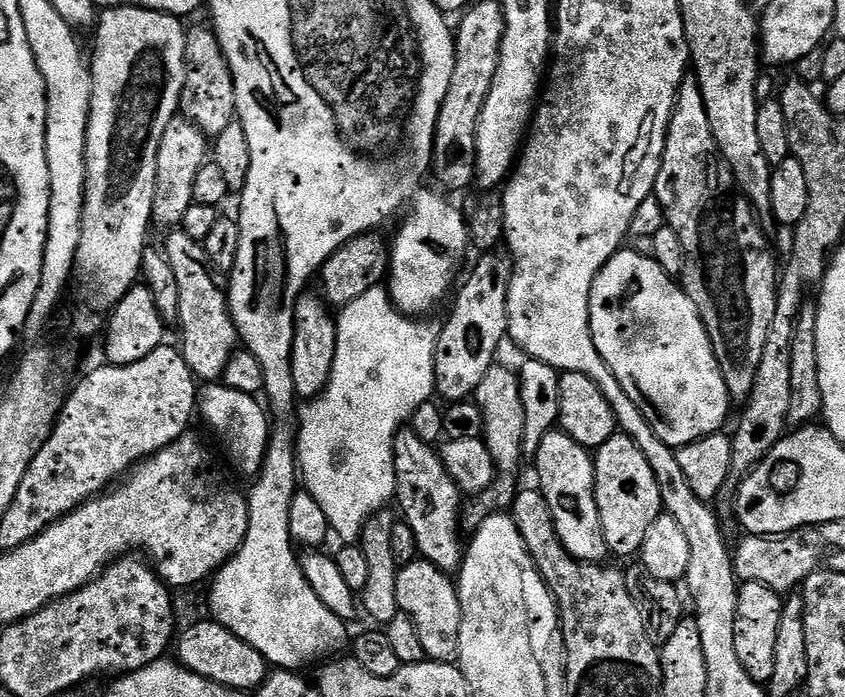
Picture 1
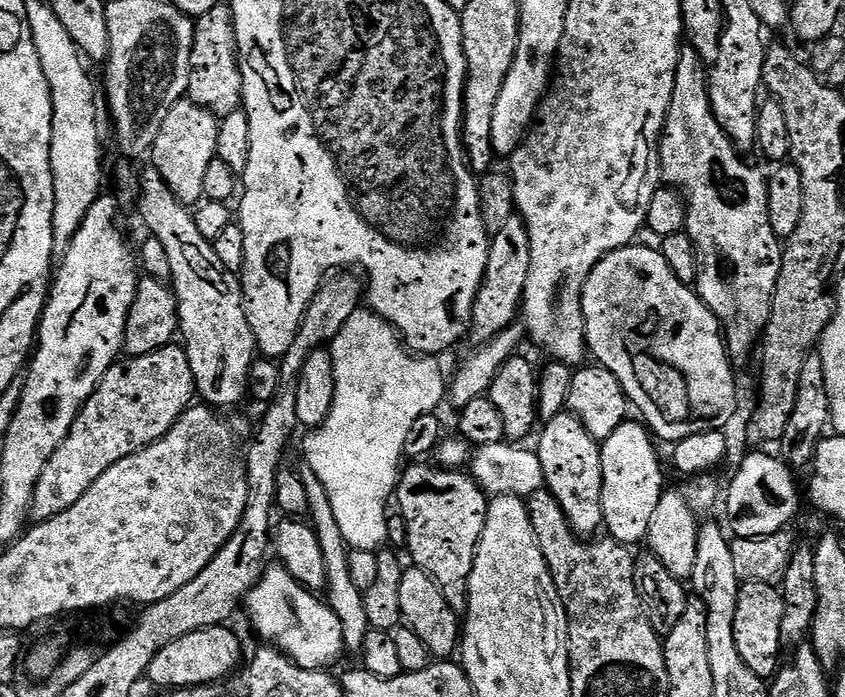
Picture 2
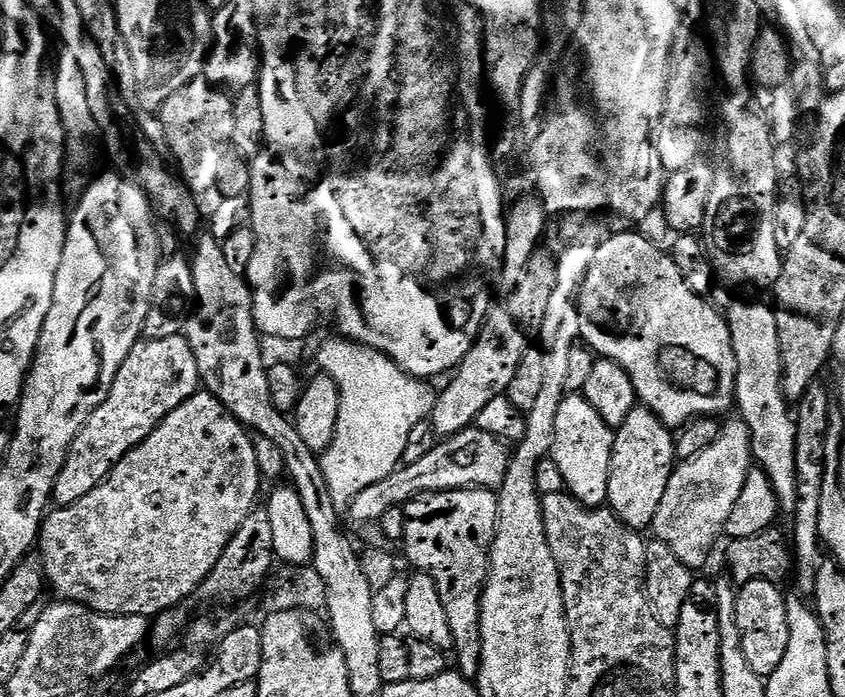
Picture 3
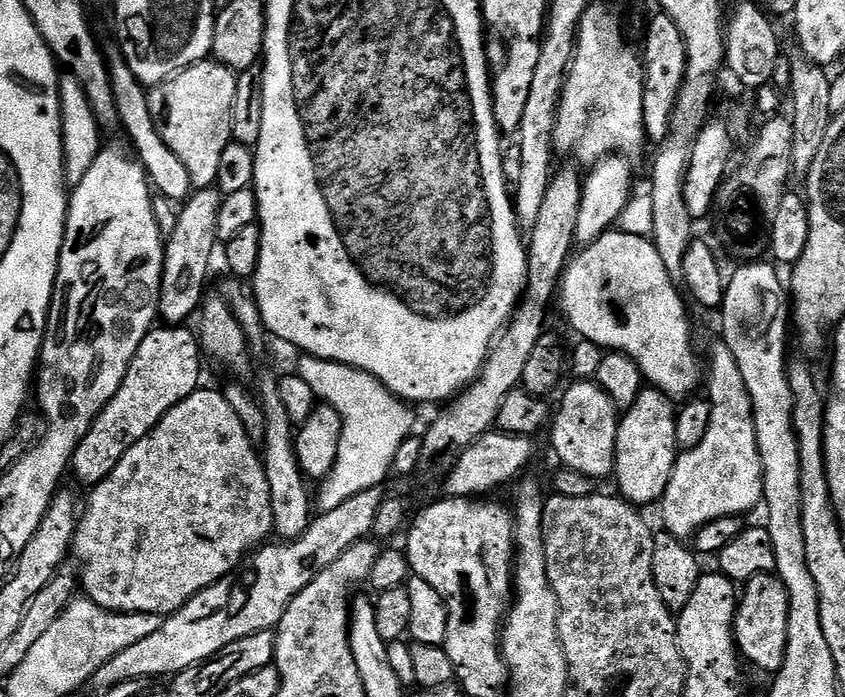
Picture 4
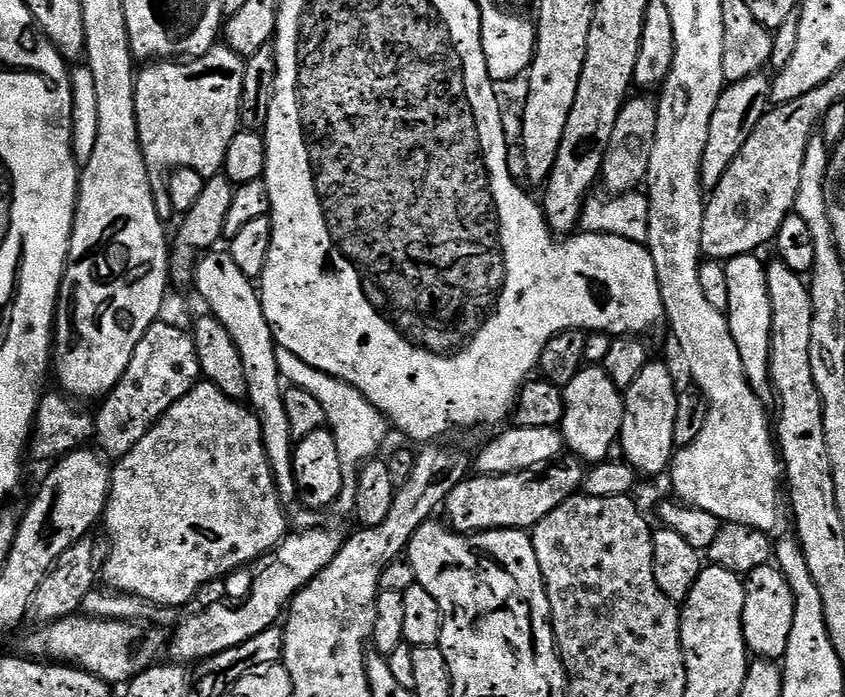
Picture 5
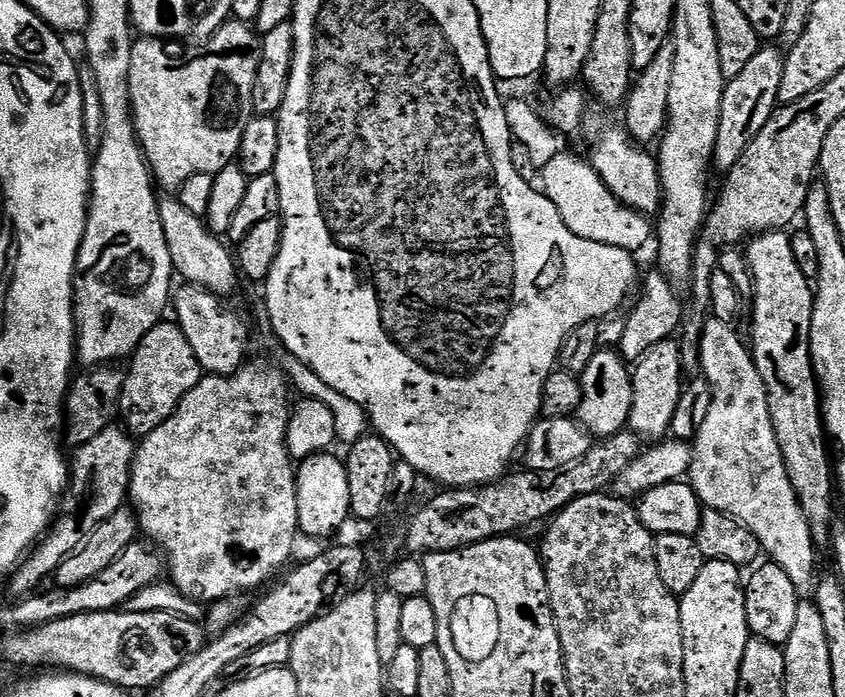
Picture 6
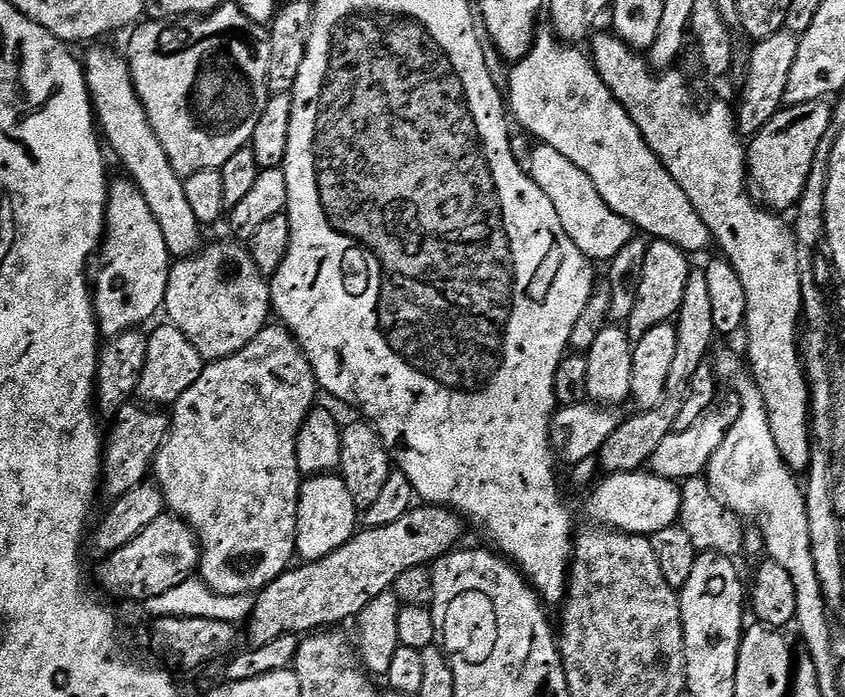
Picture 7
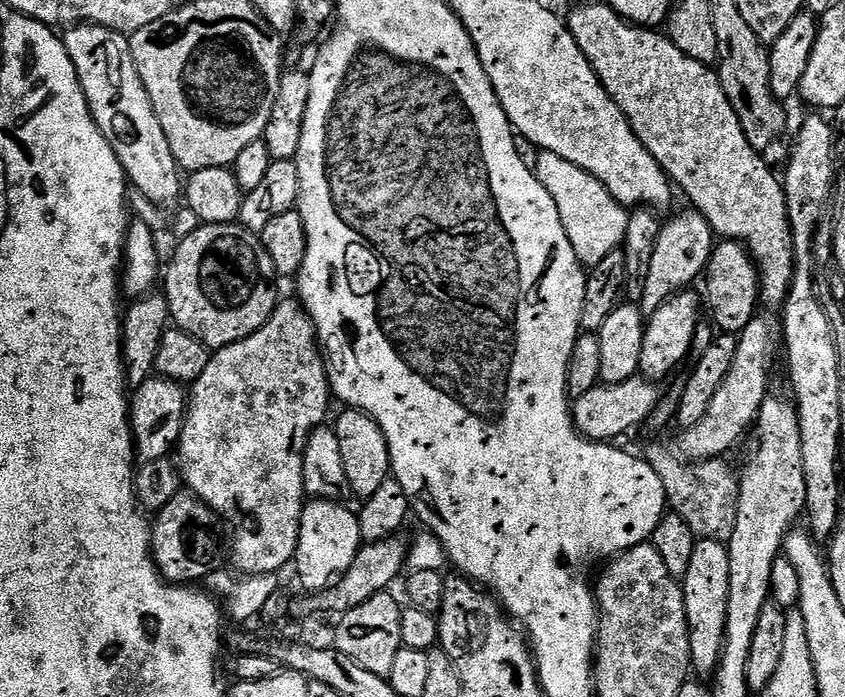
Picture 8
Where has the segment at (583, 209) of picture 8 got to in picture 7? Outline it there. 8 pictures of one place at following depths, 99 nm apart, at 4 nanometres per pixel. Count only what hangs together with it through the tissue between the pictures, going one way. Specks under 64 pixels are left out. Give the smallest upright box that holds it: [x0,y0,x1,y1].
[530,144,634,262]

